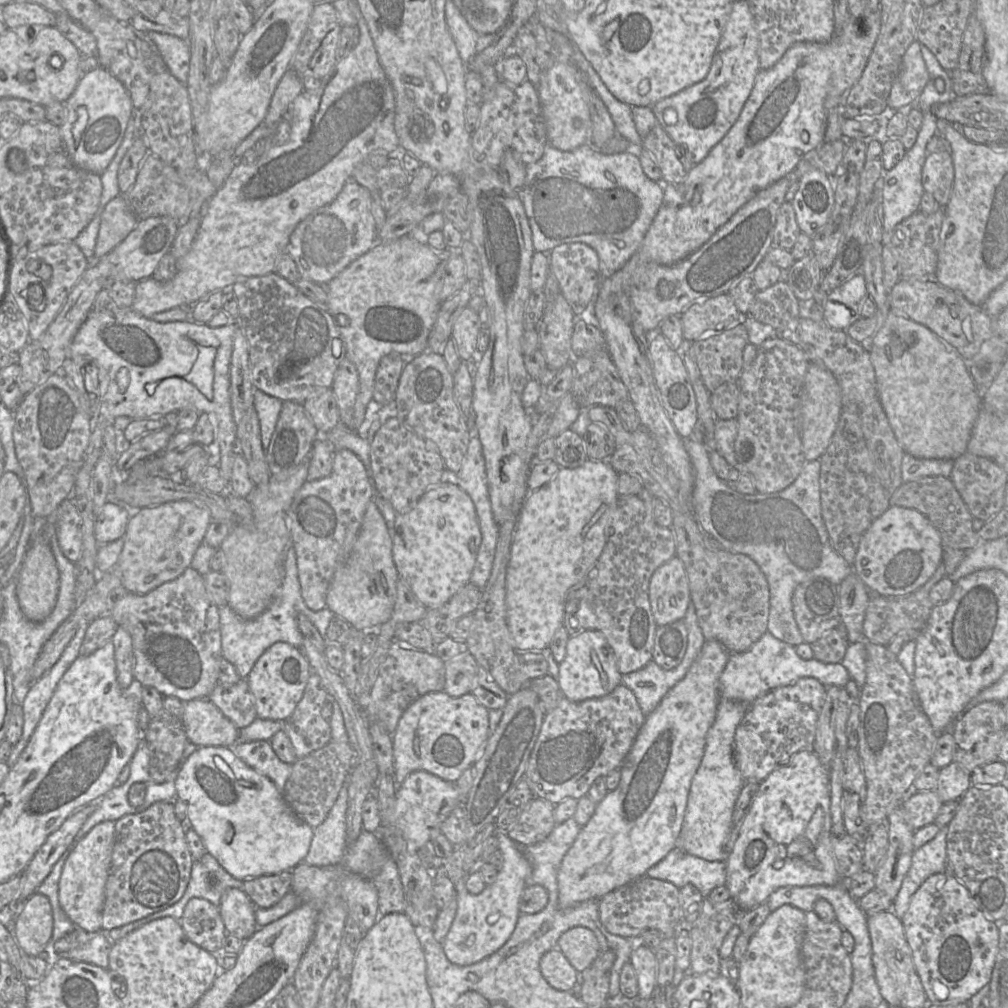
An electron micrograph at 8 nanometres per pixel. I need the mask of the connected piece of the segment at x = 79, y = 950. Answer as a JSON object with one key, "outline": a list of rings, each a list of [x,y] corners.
{"outline":[[[100,930],[95,933],[89,933],[89,940],[87,943],[68,952],[56,954],[45,954],[45,952],[43,952],[39,956],[42,957],[48,965],[52,965],[58,959],[63,958],[107,969],[111,947],[112,942],[108,938],[107,933]]]}

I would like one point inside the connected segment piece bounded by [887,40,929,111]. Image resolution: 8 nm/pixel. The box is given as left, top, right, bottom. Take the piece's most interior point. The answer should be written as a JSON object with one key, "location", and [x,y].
{"location":[913,76]}

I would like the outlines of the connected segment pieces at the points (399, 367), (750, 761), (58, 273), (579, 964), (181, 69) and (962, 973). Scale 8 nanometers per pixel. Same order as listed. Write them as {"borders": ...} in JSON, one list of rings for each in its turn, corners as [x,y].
{"borders":[[[[397,353],[385,355],[380,360],[373,392],[373,401],[378,406],[388,406],[395,400],[404,365],[405,359]]],[[[813,677],[776,688],[756,699],[735,732],[735,764],[746,782],[761,783],[795,753],[813,750],[816,726],[826,687]]],[[[61,241],[38,249],[15,248],[9,297],[25,318],[29,340],[37,340],[45,333],[90,264],[74,241]]],[[[583,926],[564,932],[558,939],[557,947],[579,973],[589,968],[600,954],[595,933]]],[[[150,31],[149,38],[156,44],[170,73],[186,85],[190,70],[190,47],[188,40],[176,36]]],[[[937,873],[928,877],[914,893],[902,918],[905,937],[912,952],[912,960],[927,1000],[936,1005],[967,1003],[983,986],[988,985],[999,943],[999,930],[988,920],[970,897],[967,888],[953,873]]]]}

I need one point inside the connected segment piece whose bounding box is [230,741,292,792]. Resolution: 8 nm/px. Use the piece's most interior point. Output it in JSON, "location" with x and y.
{"location":[258,755]}

